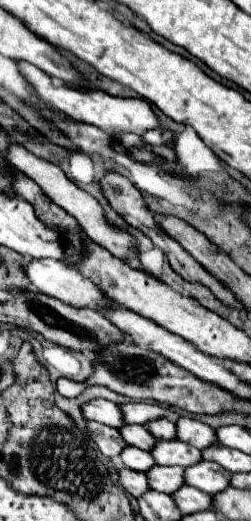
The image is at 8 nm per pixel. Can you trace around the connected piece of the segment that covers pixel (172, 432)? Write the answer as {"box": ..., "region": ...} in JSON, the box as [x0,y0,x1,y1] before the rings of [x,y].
{"box":[147,419,177,439],"region":[[[159,419],[159,421],[151,421],[147,425],[149,433],[155,435],[157,439],[177,439],[177,425],[173,421],[167,421],[167,419]]]}

